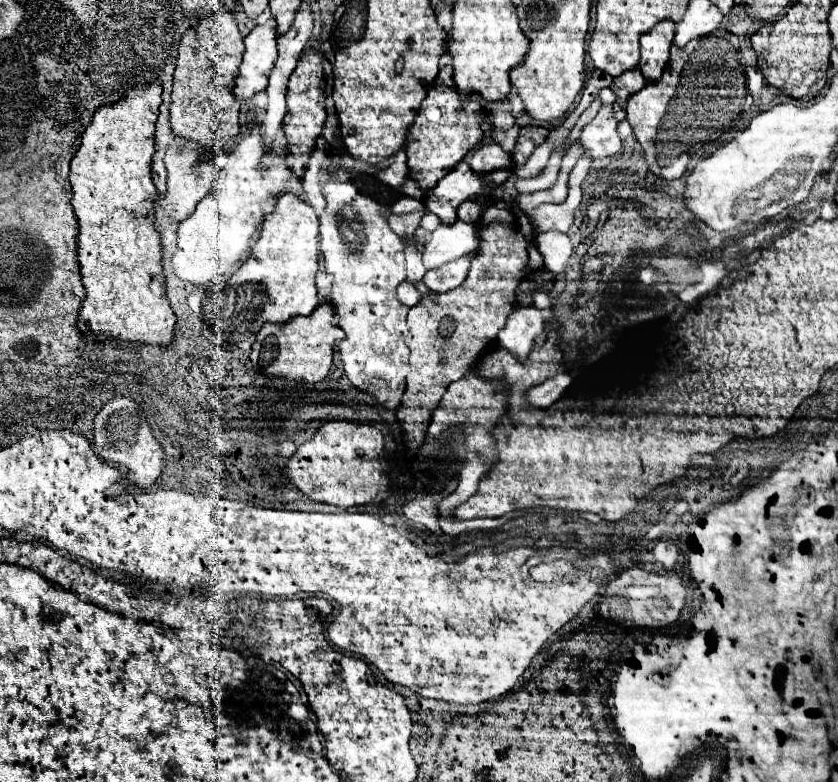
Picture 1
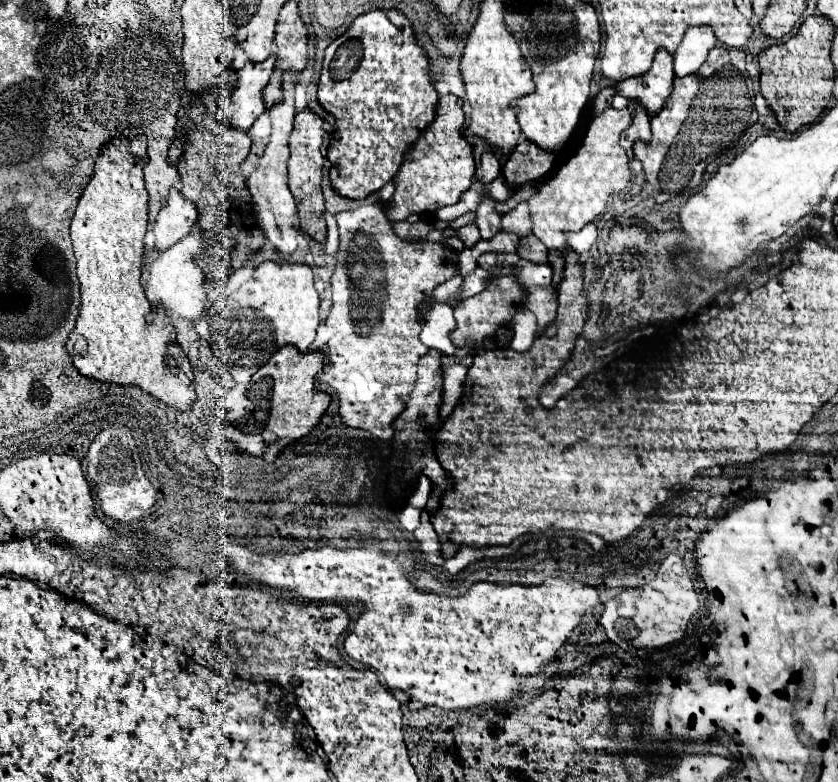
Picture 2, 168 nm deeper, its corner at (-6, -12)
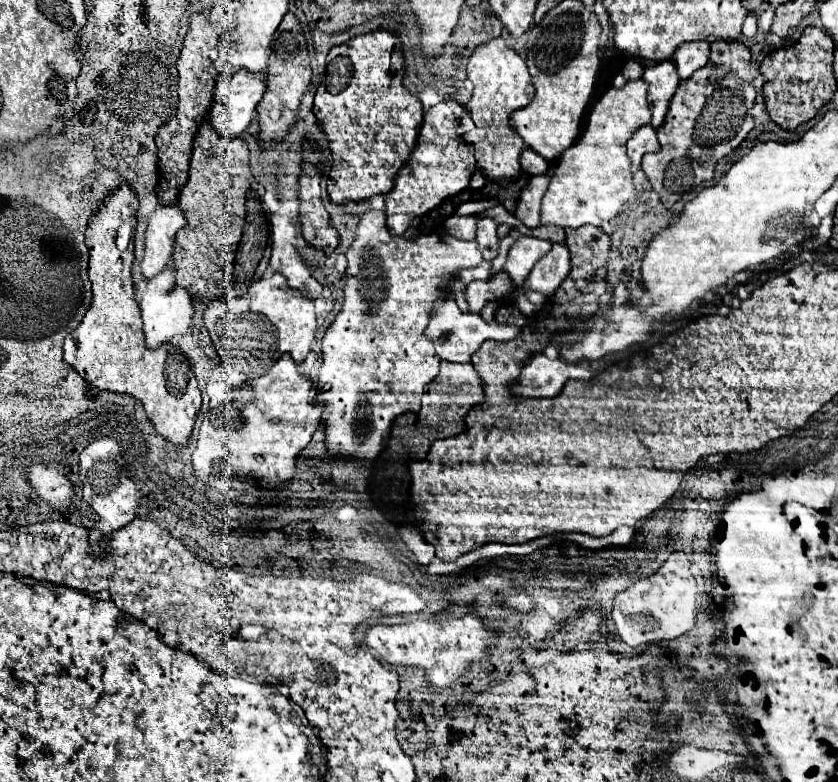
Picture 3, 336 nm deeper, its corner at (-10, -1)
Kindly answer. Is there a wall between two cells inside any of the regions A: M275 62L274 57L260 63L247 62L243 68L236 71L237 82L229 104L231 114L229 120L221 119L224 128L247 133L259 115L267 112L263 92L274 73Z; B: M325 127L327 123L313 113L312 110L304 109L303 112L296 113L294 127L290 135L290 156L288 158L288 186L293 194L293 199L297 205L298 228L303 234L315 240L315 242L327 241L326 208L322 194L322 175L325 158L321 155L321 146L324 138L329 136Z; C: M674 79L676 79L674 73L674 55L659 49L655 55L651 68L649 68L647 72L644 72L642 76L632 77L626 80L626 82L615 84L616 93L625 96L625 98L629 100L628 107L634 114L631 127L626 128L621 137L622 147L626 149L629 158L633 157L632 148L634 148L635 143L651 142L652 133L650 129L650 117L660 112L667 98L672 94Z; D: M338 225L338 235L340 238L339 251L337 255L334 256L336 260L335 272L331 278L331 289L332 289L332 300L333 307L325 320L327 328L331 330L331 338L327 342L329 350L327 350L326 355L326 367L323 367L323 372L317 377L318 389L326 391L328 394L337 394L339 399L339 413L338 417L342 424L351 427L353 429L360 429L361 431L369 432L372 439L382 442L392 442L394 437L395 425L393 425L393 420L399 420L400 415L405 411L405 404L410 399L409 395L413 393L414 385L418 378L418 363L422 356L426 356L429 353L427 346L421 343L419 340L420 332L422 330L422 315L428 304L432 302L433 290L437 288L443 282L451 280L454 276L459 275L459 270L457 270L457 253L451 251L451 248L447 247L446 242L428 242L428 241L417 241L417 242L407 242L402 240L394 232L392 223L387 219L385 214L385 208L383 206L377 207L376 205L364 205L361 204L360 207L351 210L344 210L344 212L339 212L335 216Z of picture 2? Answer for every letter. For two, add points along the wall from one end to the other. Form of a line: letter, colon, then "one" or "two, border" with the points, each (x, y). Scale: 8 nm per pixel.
A: one
B: one
C: two, border (629, 100), (634, 98), (650, 116)
D: one

